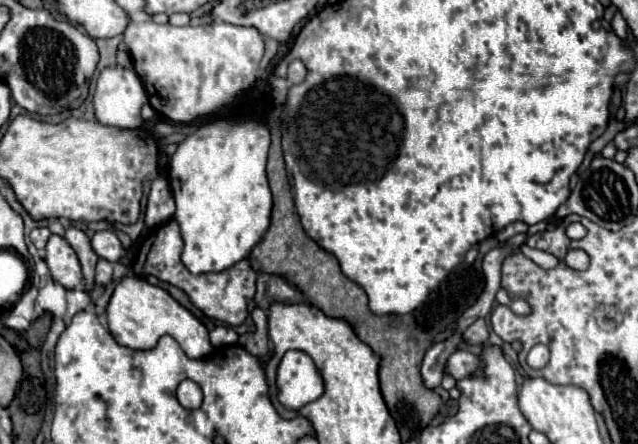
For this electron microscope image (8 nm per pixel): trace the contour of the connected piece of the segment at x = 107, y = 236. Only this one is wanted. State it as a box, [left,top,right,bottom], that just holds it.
[91,231,123,263]

